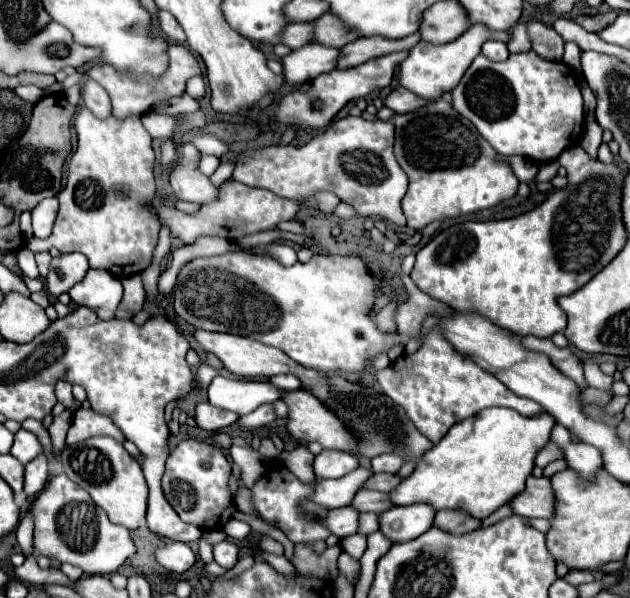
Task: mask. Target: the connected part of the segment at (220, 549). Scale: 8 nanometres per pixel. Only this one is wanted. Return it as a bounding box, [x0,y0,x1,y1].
[214,541,238,569]

